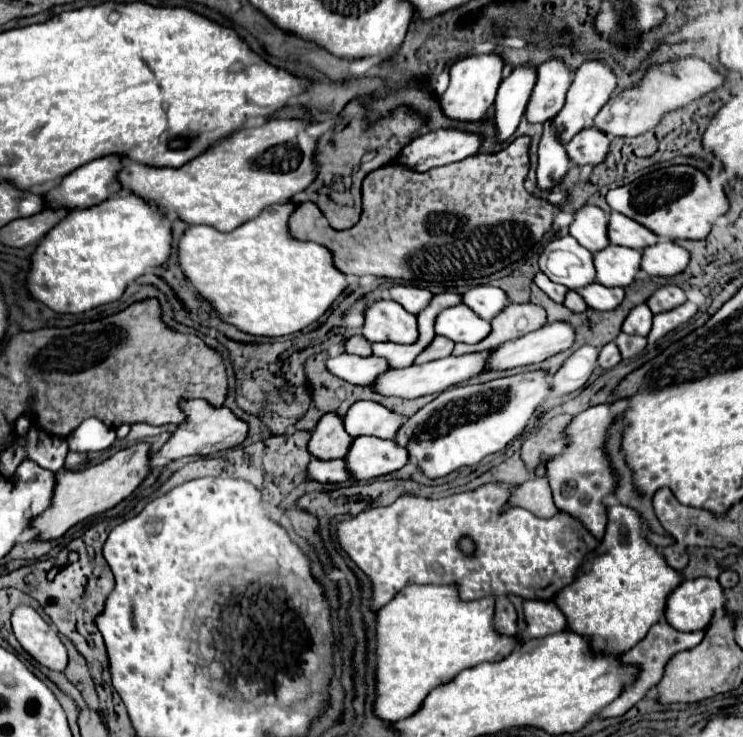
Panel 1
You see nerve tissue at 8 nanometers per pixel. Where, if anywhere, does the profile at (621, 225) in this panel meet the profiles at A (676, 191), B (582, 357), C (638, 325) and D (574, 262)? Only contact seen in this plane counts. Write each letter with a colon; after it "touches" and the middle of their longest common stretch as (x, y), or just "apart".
A: touches (638, 222)
B: apart
C: apart
D: apart

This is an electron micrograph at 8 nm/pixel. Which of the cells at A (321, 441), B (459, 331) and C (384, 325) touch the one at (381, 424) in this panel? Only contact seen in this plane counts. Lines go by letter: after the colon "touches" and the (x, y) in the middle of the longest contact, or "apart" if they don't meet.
A: touches (347, 429)
B: apart
C: apart

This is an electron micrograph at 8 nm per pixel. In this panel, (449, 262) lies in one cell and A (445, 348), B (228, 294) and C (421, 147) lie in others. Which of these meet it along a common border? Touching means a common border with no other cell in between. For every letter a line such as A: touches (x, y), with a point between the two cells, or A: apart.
A: apart
B: touches (315, 241)
C: touches (436, 166)

